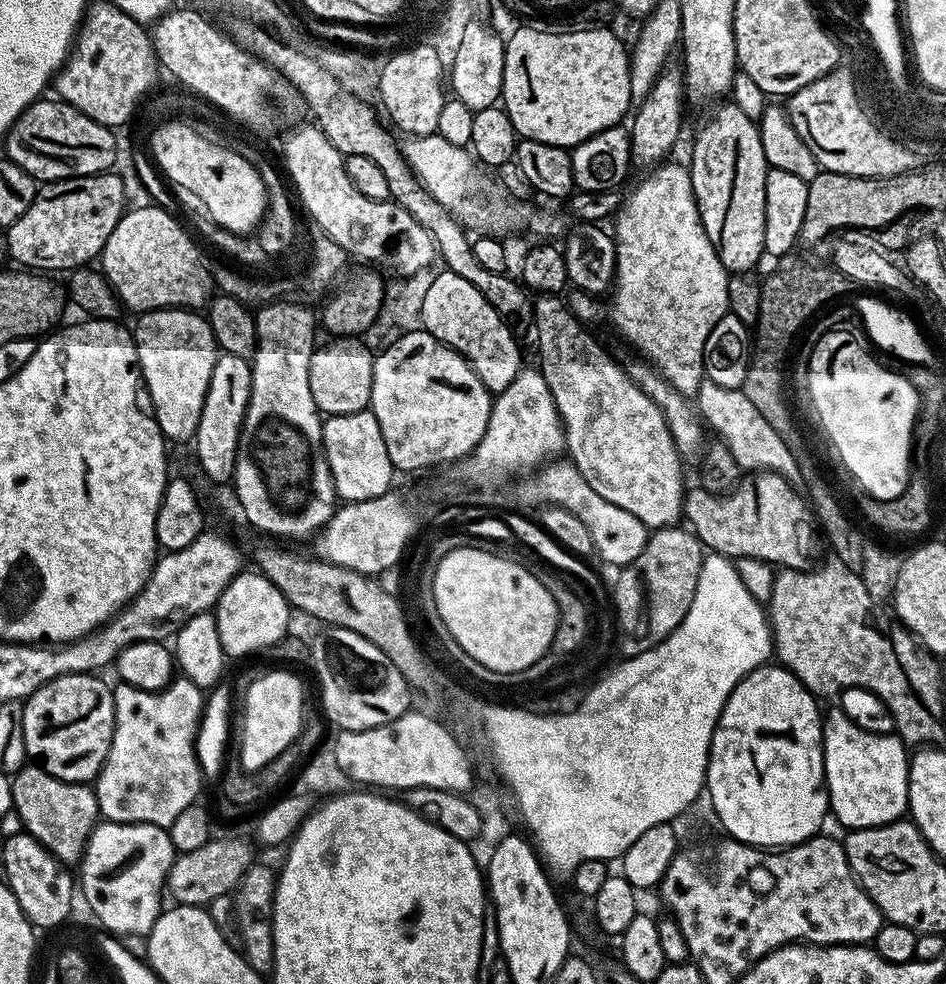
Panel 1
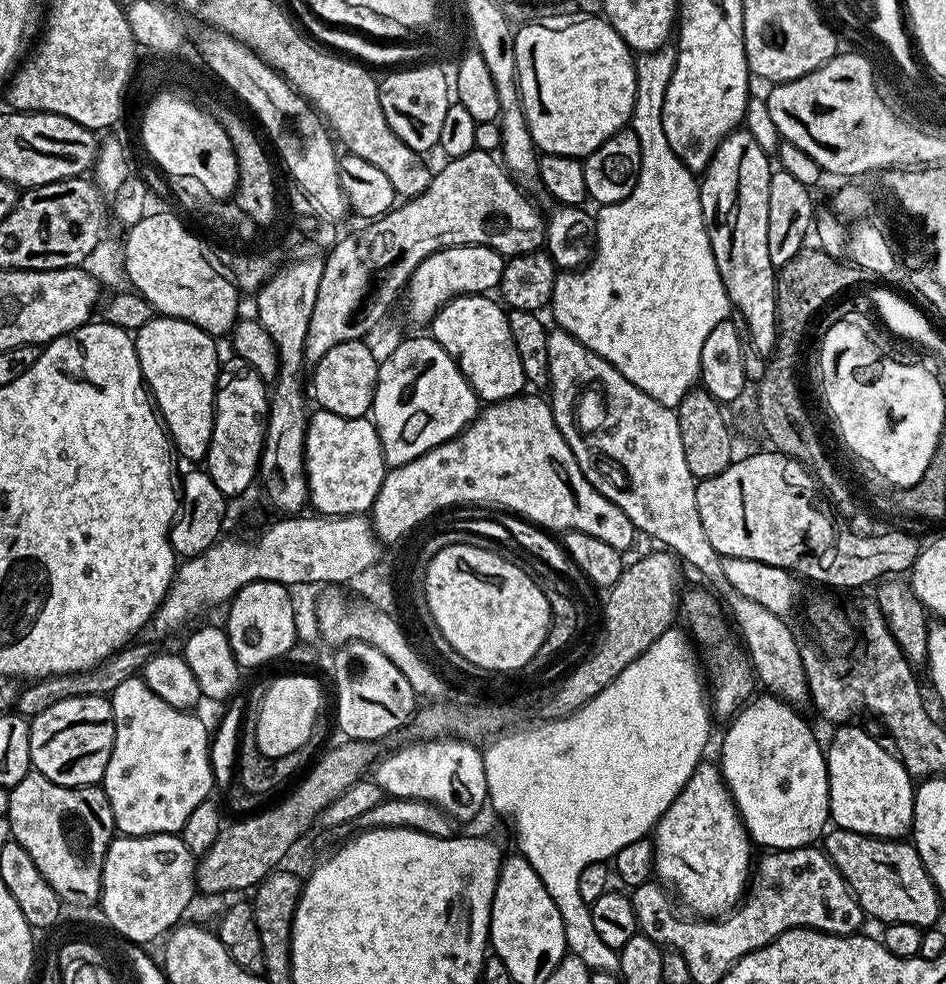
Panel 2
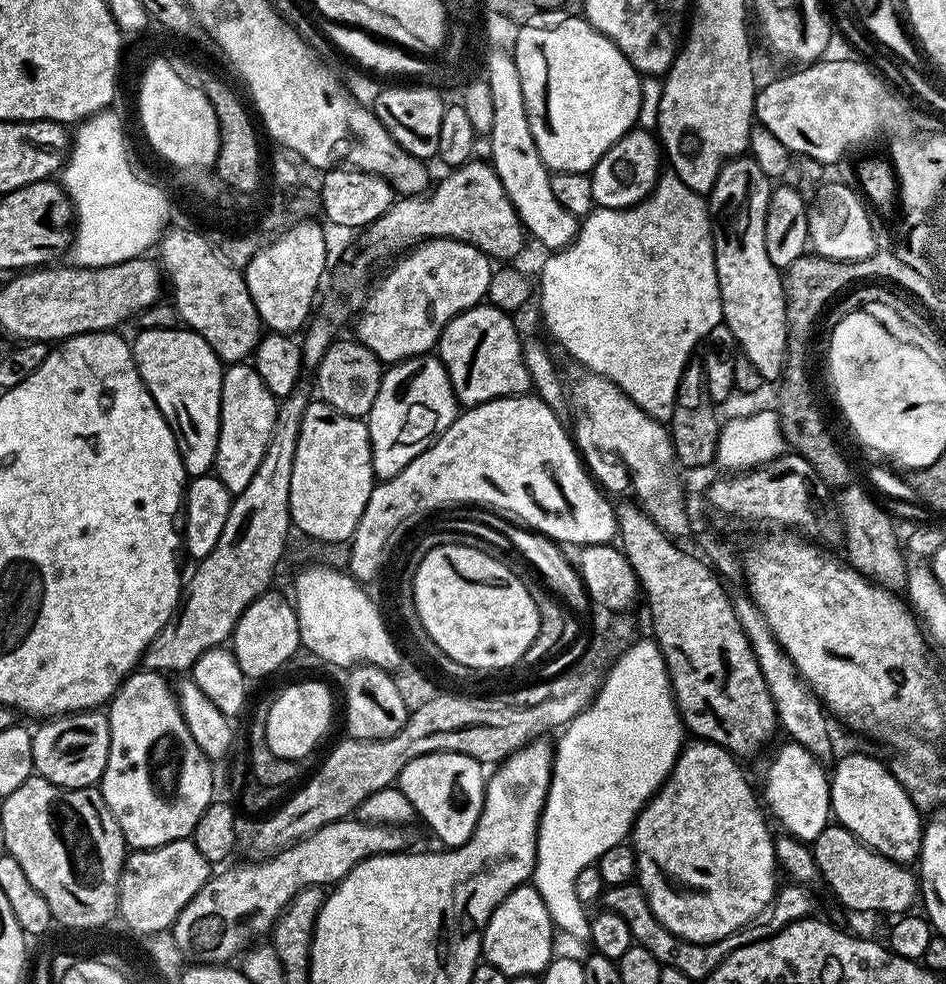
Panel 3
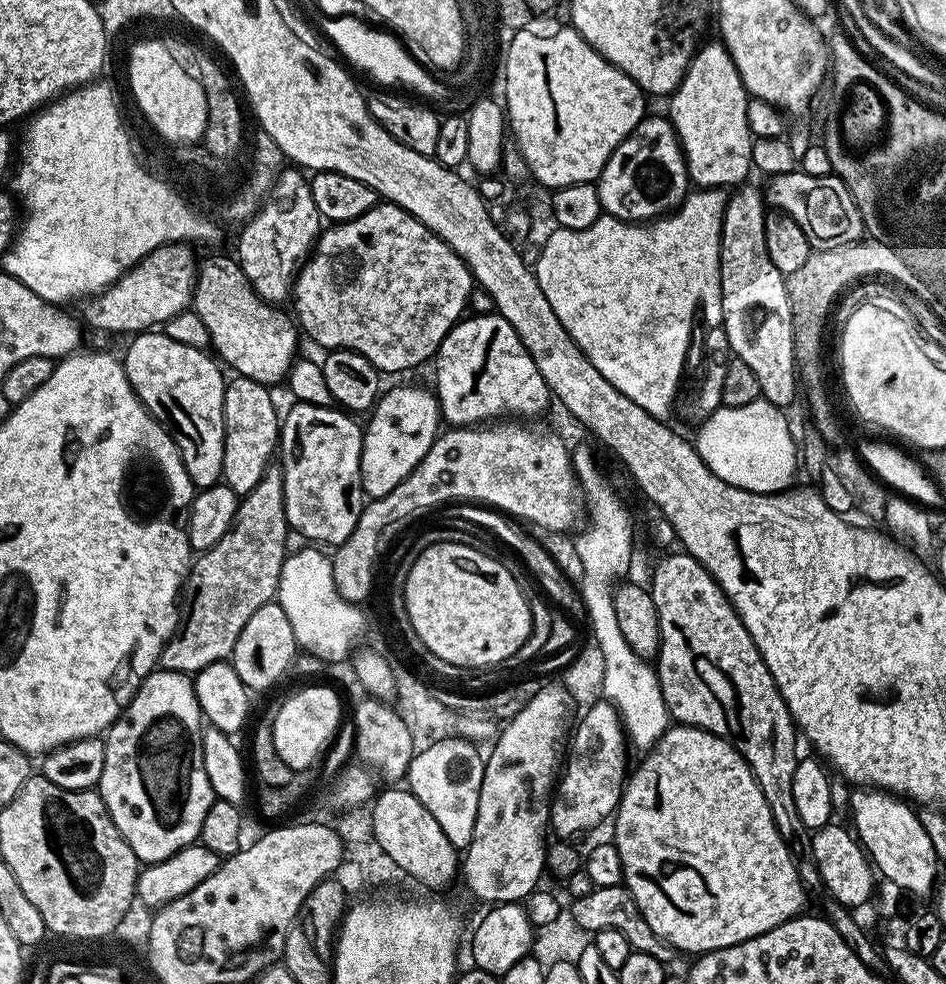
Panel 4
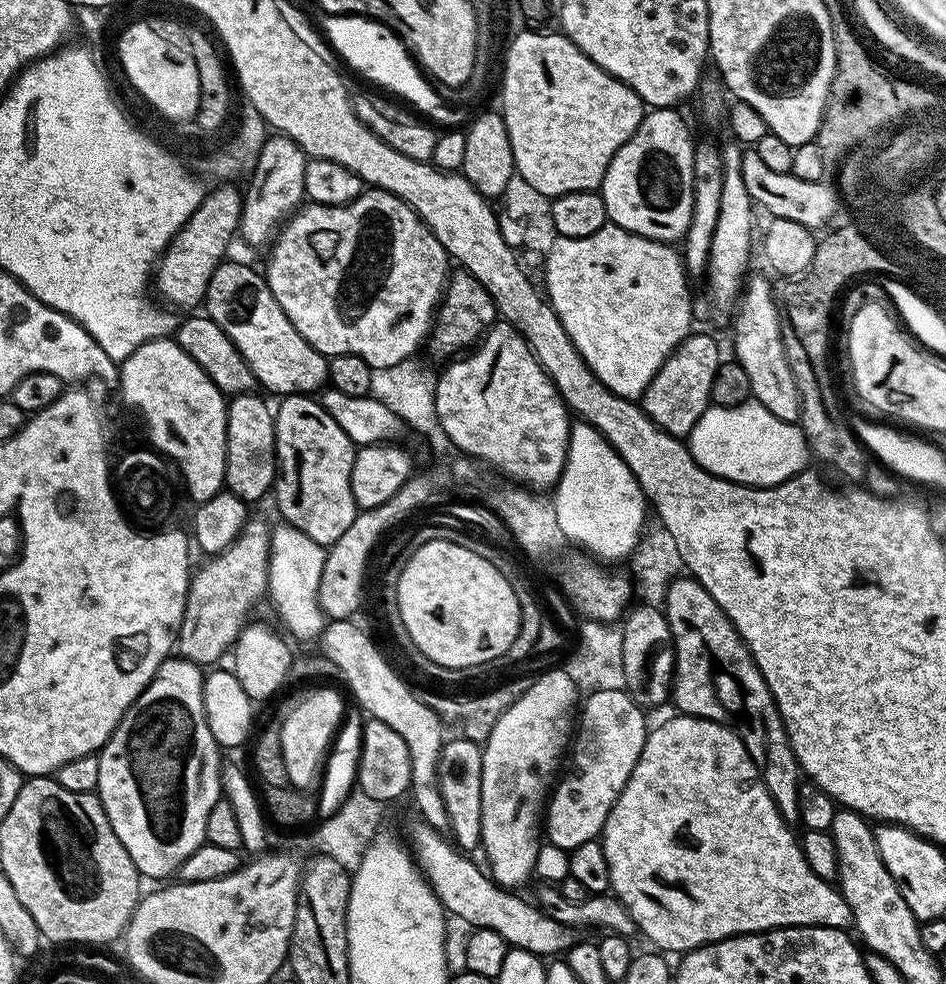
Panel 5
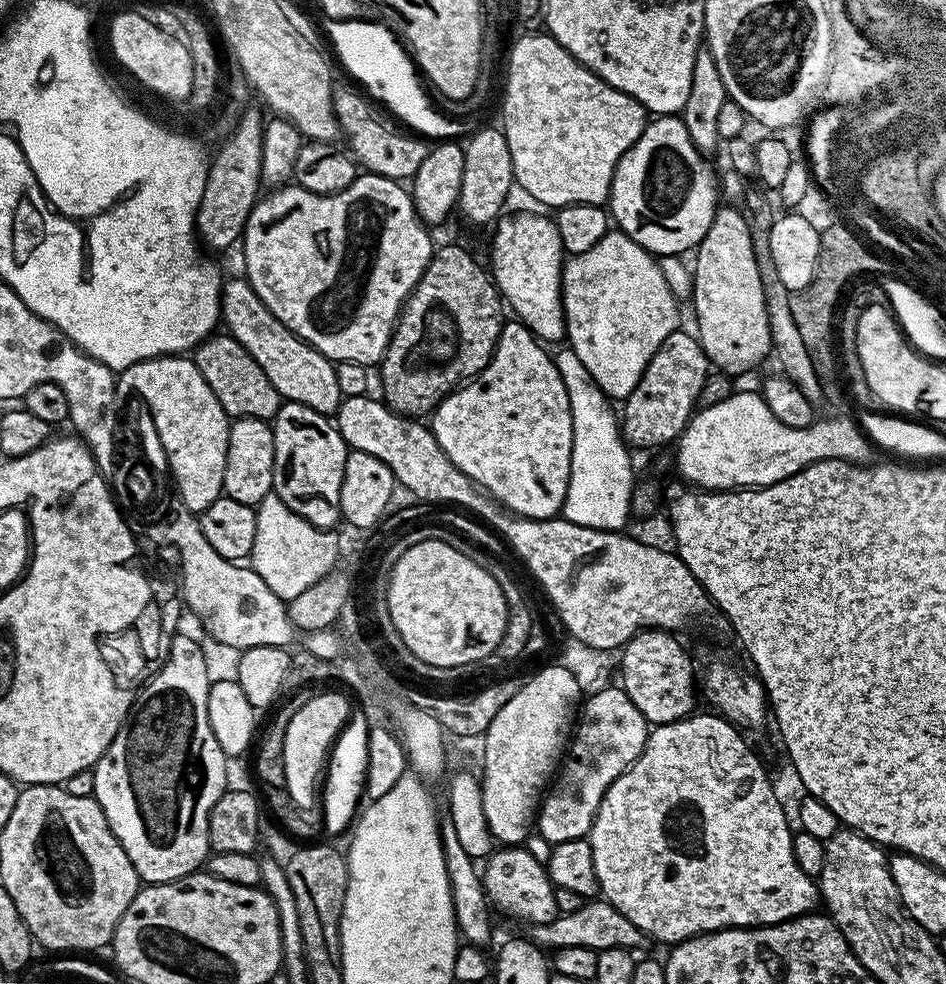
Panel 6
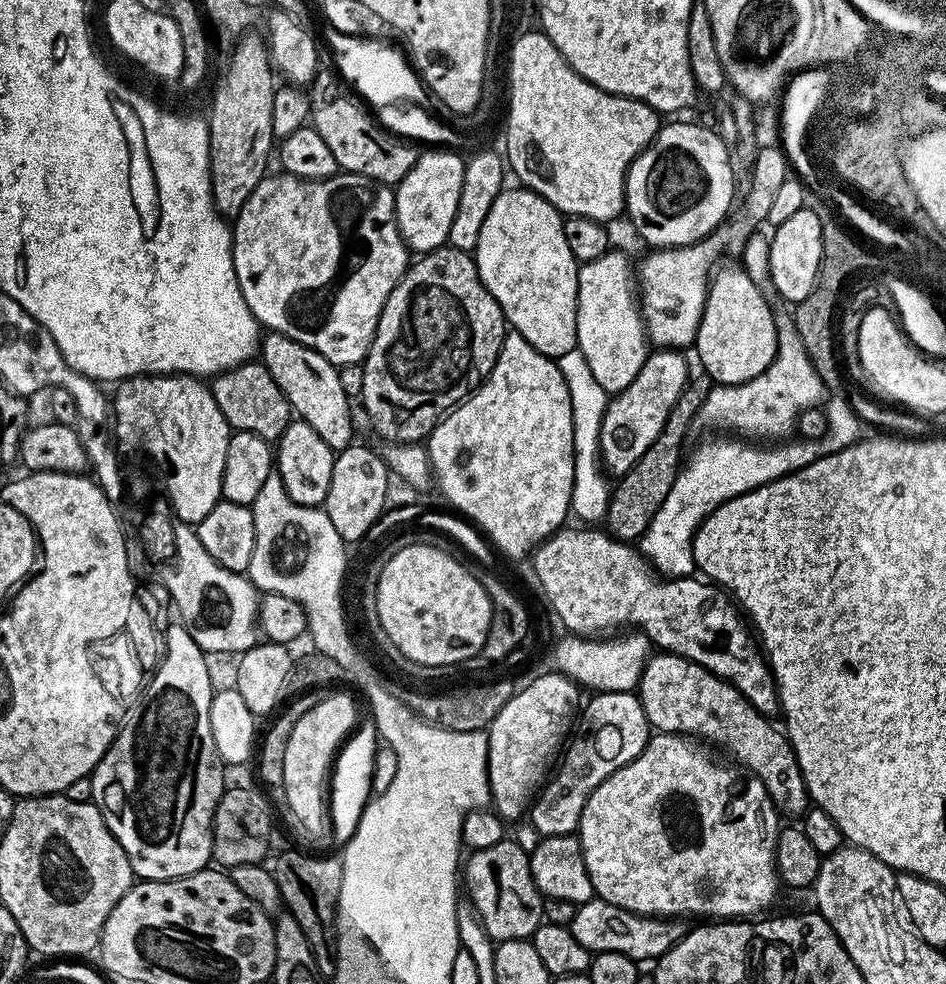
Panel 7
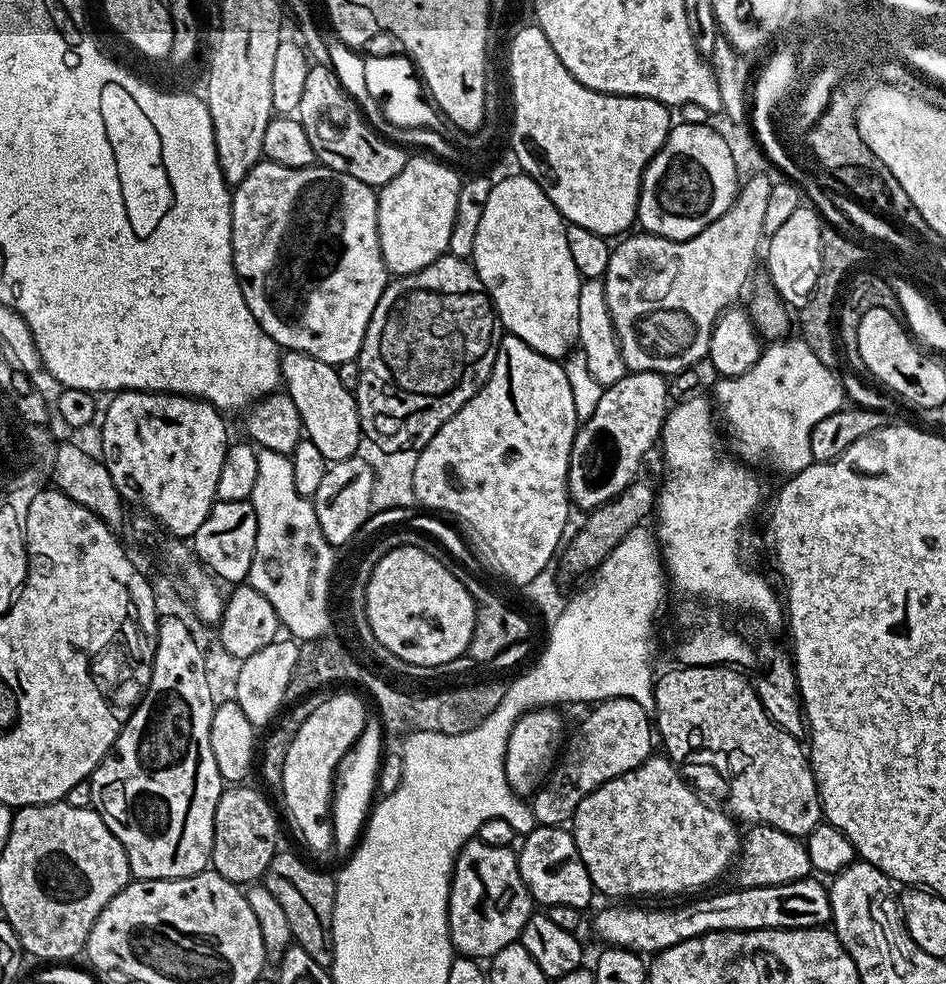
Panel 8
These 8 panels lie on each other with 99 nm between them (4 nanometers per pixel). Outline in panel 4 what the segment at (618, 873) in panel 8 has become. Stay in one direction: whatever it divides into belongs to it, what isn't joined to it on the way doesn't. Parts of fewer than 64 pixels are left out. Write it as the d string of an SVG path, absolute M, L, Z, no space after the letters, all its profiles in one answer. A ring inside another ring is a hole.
M673 723L644 757L645 760L637 770L635 767L627 777L624 793L620 795L620 805L614 813L614 843L622 858L623 885L634 898L638 910L642 910L642 918L646 918L650 930L654 930L658 938L672 945L677 953L703 954L766 934L788 920L795 920L805 911L804 903L807 902L808 896L804 893L804 884L800 881L799 870L796 869L797 857L782 838L782 834L778 834L778 826L774 826L774 814L770 814L770 806L766 806L766 794L762 794L750 766L730 741L689 724Z

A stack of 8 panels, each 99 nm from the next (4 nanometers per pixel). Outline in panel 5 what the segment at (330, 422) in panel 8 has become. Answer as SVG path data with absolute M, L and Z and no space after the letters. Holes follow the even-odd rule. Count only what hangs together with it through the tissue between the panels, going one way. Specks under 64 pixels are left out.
M231 260L220 263L210 278L202 303L206 314L218 322L226 338L238 346L261 389L269 388L280 398L319 393L328 384L329 357L314 350L314 346L310 346L310 342L294 330L294 322L286 318L286 310L278 306L274 294L270 294L267 280L259 271L255 272L248 264Z

